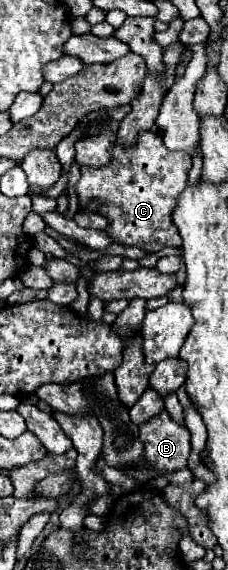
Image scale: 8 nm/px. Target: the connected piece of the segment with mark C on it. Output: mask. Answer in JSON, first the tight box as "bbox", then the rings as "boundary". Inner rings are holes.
{"bbox":[77,131,189,253],"boundary":[[[145,131],[131,151],[123,151],[116,143],[111,161],[105,167],[81,167],[81,179],[77,183],[79,205],[85,205],[89,199],[101,201],[99,213],[111,221],[105,231],[123,245],[137,245],[149,253],[161,251],[163,247],[181,247],[173,211],[177,197],[187,185],[189,169],[189,155],[183,155],[183,151],[167,151],[159,133]]]}

